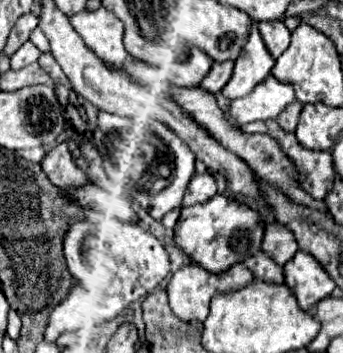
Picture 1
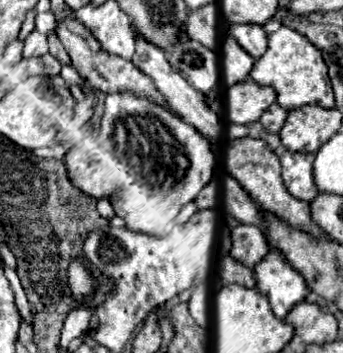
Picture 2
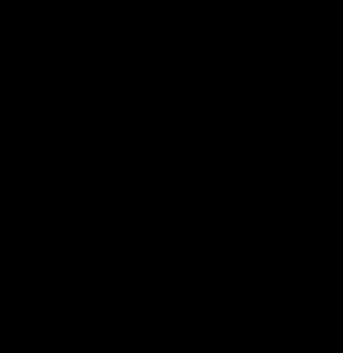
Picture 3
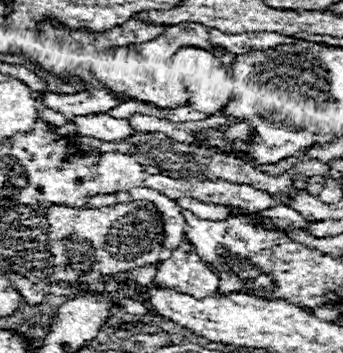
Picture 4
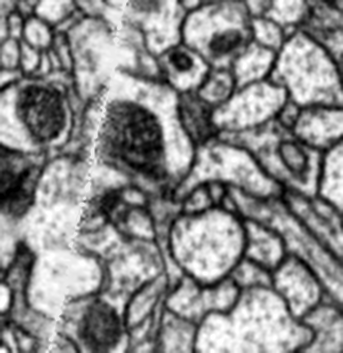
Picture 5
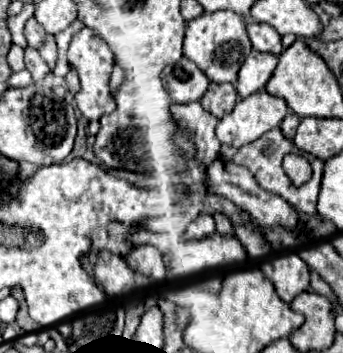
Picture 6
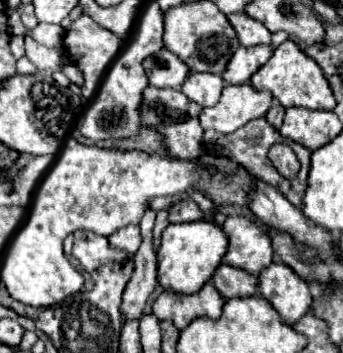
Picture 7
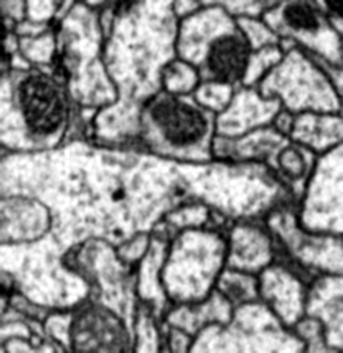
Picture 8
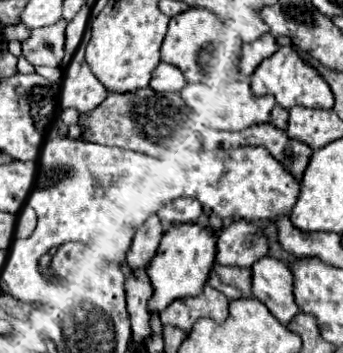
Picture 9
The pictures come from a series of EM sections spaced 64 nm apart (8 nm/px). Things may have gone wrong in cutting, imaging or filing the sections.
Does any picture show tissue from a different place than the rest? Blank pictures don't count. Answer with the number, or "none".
4

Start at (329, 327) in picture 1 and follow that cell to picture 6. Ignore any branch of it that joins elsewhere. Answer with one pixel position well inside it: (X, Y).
(318, 332)

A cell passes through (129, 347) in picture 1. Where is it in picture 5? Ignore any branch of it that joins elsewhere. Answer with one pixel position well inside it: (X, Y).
(141, 306)

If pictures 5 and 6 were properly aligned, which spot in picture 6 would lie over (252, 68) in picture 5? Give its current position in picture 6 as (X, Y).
(253, 77)

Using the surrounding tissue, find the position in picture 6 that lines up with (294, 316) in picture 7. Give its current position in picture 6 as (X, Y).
(289, 294)

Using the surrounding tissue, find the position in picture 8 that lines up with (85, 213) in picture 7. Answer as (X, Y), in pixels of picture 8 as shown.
(99, 219)

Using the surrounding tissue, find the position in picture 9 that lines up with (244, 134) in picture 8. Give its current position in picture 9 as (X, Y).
(241, 128)

